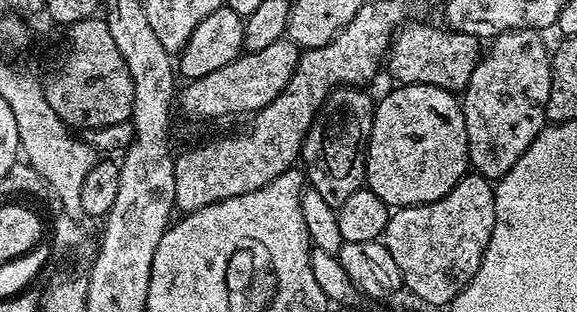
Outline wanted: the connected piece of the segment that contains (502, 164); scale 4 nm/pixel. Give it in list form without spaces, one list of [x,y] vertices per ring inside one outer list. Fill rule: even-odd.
[[[533,27],[506,31],[497,36],[489,44],[483,58],[479,59],[472,77],[468,81],[465,91],[461,92],[460,102],[464,113],[464,125],[468,133],[468,153],[470,154],[470,167],[485,179],[497,181],[520,161],[524,149],[536,141],[542,128],[547,126],[546,106],[548,105],[548,89],[552,89],[552,62],[551,52],[546,51],[542,39]]]

